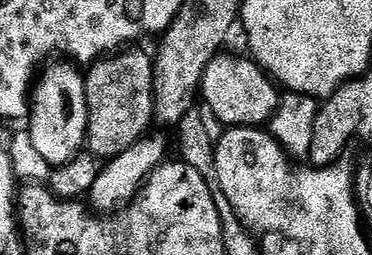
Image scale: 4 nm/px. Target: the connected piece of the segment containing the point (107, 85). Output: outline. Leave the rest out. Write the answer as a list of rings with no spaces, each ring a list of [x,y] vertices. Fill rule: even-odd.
[[[139,46],[120,50],[110,58],[100,58],[86,69],[87,82],[87,138],[85,148],[88,153],[106,162],[117,154],[125,154],[129,146],[148,135],[155,114],[155,95],[153,94],[153,70],[155,62],[150,51],[142,52]]]

